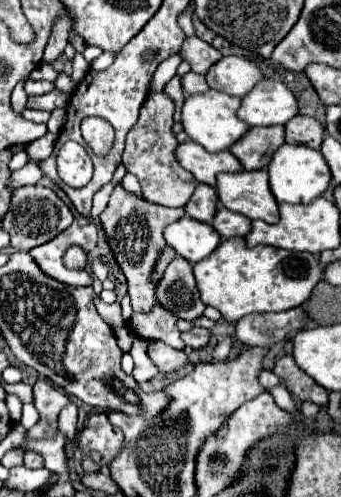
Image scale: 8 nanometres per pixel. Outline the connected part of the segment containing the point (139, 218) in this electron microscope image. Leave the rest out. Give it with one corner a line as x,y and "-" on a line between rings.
117,183
107,209
99,215
107,243
113,251
113,257
117,261
117,265
121,267
123,275
127,277
127,285
129,285
129,297
131,297
131,305
135,313
149,313
149,309
153,309
155,301
155,283
153,283
153,269
157,263
157,257
161,255
161,251
165,249
165,239
163,239
163,229
165,225
181,219
185,215
183,207
179,209
167,209
163,205
155,205
145,201
143,197
137,197
129,191
125,191
123,183

